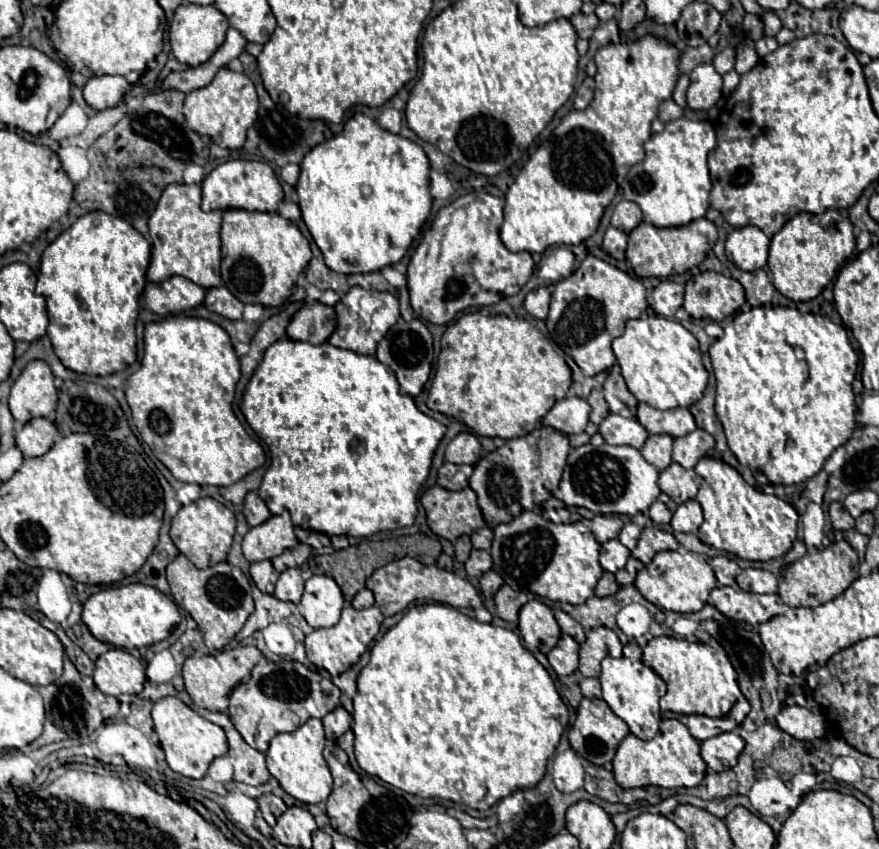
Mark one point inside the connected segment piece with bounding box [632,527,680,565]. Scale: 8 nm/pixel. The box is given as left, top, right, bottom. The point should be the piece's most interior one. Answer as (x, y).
(652, 541)

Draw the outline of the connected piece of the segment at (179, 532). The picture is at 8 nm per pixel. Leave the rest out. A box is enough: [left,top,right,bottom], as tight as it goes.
[170,497,236,569]

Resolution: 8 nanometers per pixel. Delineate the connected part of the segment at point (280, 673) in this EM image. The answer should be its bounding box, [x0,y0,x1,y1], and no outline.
[230,661,340,753]

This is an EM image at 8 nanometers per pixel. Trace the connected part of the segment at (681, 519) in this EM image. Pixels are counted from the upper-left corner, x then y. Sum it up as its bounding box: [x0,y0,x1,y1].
[672,499,702,533]

